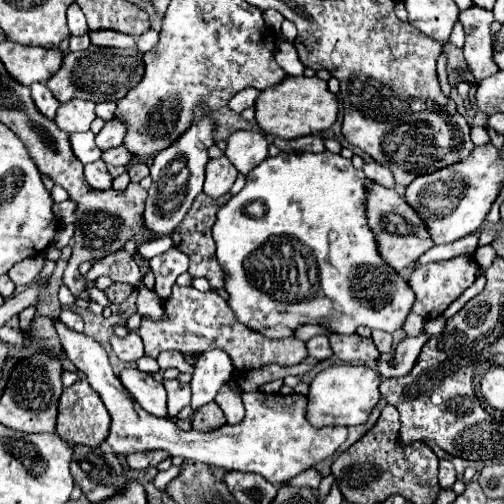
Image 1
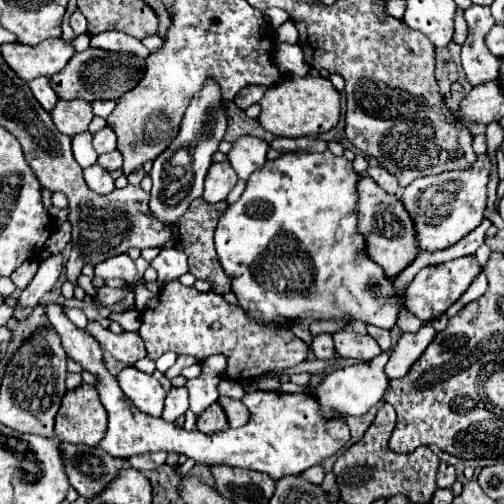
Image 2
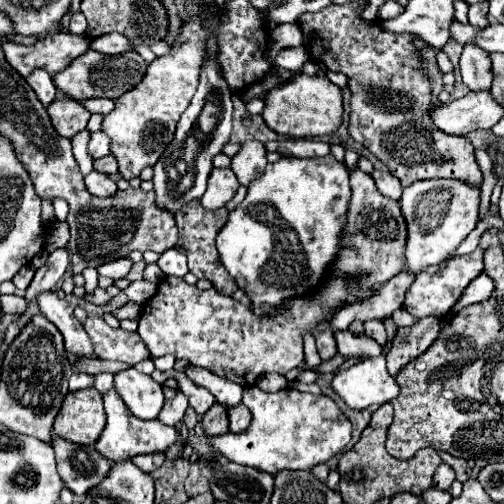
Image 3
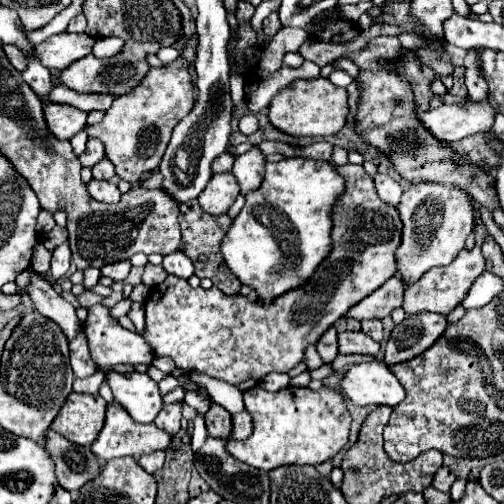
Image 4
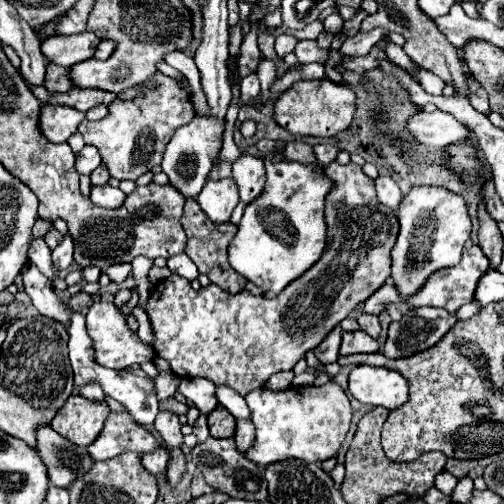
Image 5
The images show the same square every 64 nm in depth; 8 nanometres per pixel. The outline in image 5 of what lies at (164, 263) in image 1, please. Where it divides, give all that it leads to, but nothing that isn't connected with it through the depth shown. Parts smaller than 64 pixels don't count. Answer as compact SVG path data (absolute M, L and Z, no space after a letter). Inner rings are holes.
M178 254L178 256L168 258L168 268L170 268L172 274L178 274L186 280L196 280L198 278L198 268L186 254Z

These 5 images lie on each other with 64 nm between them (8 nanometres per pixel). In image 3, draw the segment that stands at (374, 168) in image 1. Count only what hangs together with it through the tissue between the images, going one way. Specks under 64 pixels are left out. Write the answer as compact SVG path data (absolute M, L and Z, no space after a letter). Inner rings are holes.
M374 170L372 172L372 178L378 186L378 190L390 198L390 200L400 200L400 194L402 194L402 186L400 186L400 180L394 178L390 172L382 172L382 170Z

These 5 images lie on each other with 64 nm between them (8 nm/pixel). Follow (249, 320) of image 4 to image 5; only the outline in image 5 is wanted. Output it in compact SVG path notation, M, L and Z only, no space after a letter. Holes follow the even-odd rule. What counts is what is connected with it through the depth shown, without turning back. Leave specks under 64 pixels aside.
M332 162L324 168L324 176L332 182L332 190L328 192L324 204L328 226L326 250L320 260L312 268L308 268L308 272L288 284L278 296L254 296L248 290L242 290L240 294L230 294L214 284L196 292L188 280L176 274L154 286L146 310L156 336L154 350L170 364L176 376L202 376L212 380L216 386L230 386L240 396L264 388L272 374L292 370L306 352L314 350L334 326L338 326L350 312L354 312L386 282L386 278L390 276L390 250L398 236L398 220L394 212L378 202L374 180L370 180L360 166L352 162L346 166Z

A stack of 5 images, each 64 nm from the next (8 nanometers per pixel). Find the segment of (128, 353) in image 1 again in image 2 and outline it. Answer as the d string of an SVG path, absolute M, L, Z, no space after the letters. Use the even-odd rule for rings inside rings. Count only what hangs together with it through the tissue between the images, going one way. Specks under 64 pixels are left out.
M98 324L98 338L102 338L102 350L112 354L118 362L124 362L128 366L136 364L140 358L146 358L144 342L136 332L122 332L114 334L102 324Z

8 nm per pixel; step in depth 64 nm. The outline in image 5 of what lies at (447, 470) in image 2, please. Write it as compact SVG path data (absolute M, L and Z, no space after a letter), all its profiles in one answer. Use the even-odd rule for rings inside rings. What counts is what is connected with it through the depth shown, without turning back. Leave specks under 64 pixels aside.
M444 470L444 472L440 472L440 474L436 476L436 484L434 484L434 486L436 486L440 492L444 492L444 494L448 494L448 496L450 496L450 494L452 494L452 490L456 488L456 484L458 484L458 478Z

